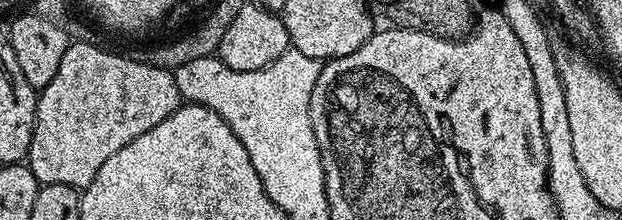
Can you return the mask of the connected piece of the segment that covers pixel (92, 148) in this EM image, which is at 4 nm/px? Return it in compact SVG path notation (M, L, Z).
M70 43L67 54L63 54L63 62L59 62L59 71L56 72L55 78L51 78L51 82L47 82L47 86L40 89L37 98L35 126L31 134L31 146L27 157L29 168L35 174L38 185L62 184L63 186L84 190L93 181L95 174L99 174L99 166L103 166L103 162L107 162L107 158L111 158L111 154L115 154L115 150L123 150L123 146L127 146L127 142L139 138L139 134L147 134L147 130L151 130L151 126L159 126L159 122L163 122L163 118L171 115L174 110L181 107L182 103L179 86L175 86L175 78L170 69L158 68L156 63L137 61L120 51L106 50L95 44Z

